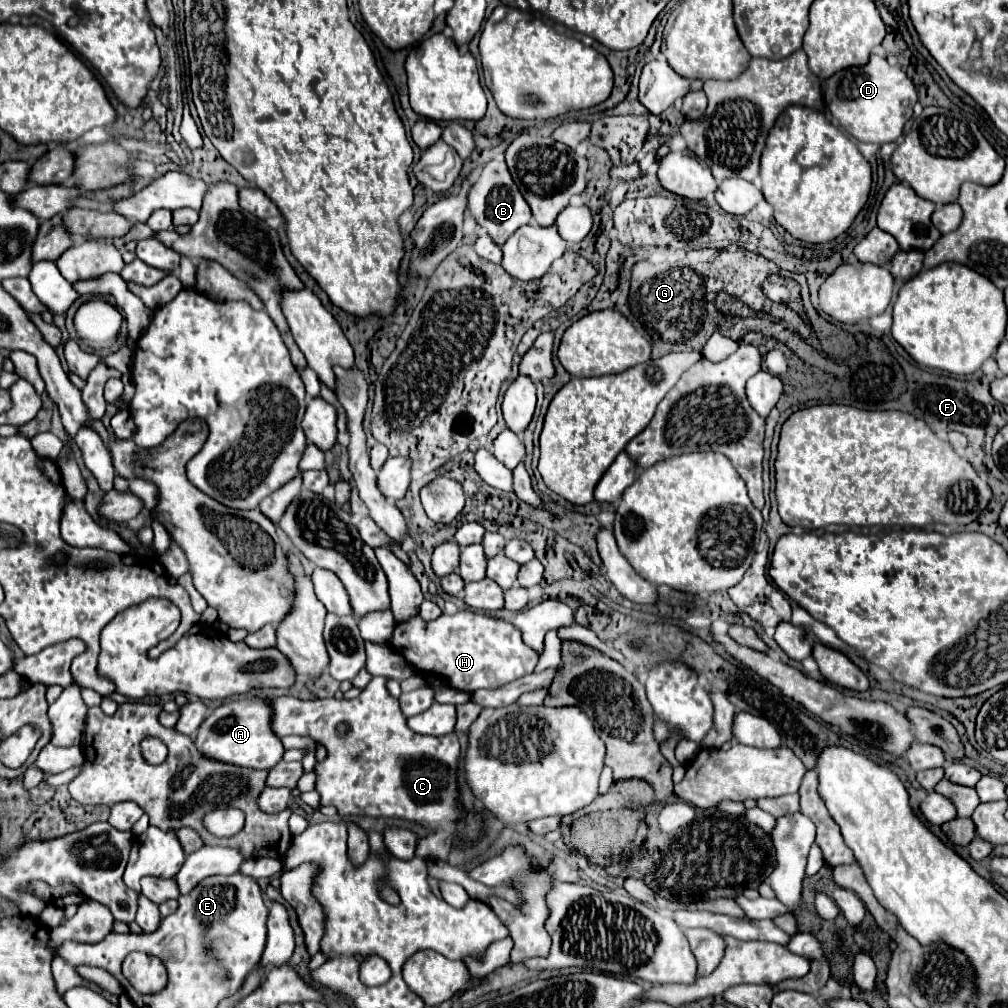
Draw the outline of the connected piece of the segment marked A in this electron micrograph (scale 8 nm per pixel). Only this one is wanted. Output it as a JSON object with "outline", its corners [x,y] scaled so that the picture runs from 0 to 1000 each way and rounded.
{"outline":[[[260,692],[220,698],[208,710],[202,712],[192,732],[192,738],[198,744],[198,748],[210,754],[226,756],[226,758],[242,760],[250,764],[268,764],[280,754],[280,748],[282,748],[282,740],[278,732],[268,722],[268,710],[270,708],[268,708],[266,696],[262,696]]]}

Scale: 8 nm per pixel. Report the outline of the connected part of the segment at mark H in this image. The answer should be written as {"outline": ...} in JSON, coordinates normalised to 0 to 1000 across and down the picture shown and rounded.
{"outline":[[[466,605],[452,607],[450,611],[438,609],[437,613],[427,615],[427,617],[423,617],[417,611],[413,611],[413,613],[409,613],[409,615],[399,617],[399,619],[393,621],[387,639],[397,649],[401,649],[401,653],[413,665],[440,671],[446,677],[448,683],[460,685],[460,687],[466,687],[466,688],[470,685],[476,685],[476,683],[496,683],[496,681],[512,675],[512,673],[528,669],[530,663],[532,663],[532,659],[534,659],[534,649],[526,641],[520,639],[518,629],[516,629],[514,623],[510,623],[506,617],[492,615],[488,611],[472,609],[472,607],[466,607]]]}

